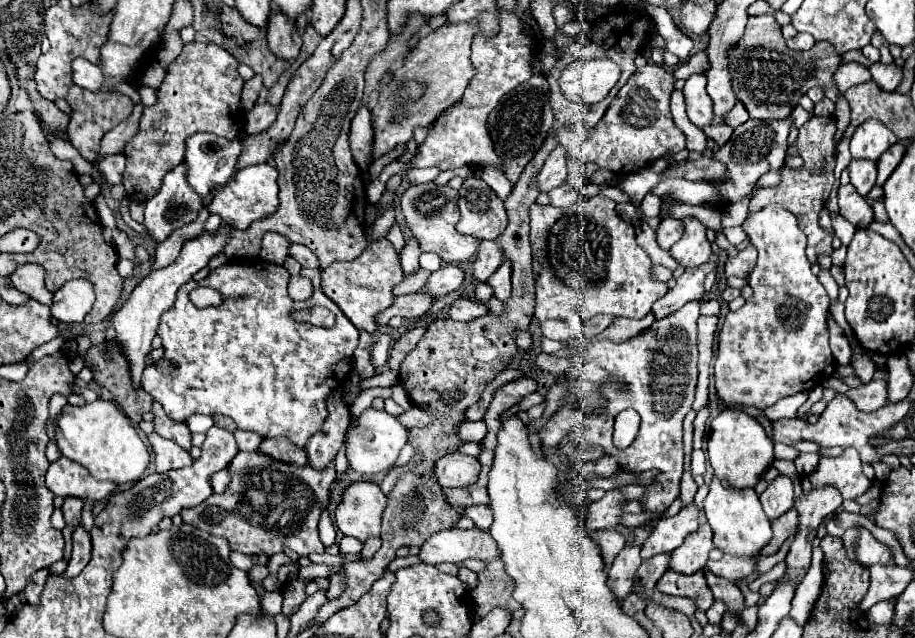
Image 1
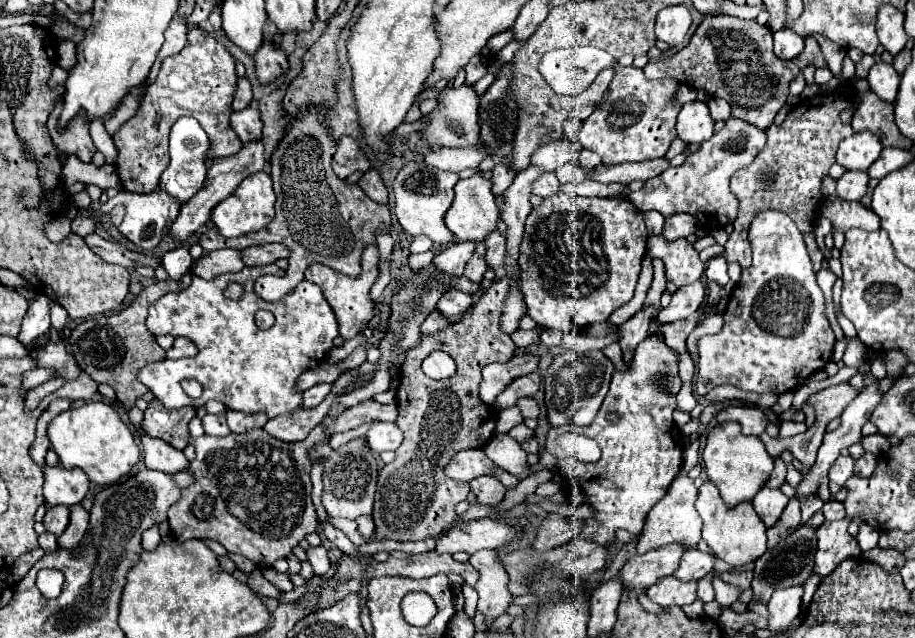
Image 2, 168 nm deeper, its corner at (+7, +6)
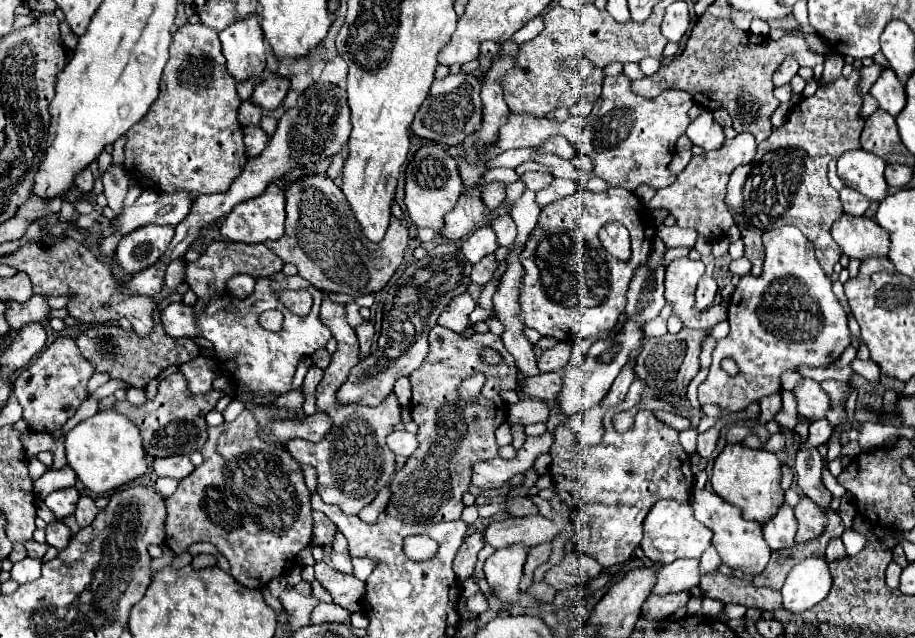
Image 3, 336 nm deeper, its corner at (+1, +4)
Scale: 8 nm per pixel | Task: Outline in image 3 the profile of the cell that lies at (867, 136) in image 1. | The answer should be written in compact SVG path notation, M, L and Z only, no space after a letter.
M862 148L848 150L838 158L838 176L844 180L844 184L860 190L870 200L880 202L886 198L884 166L886 162L876 154Z

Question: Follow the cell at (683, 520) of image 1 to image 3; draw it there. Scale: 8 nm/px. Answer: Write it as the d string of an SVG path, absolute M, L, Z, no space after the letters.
M660 500L652 510L648 512L648 518L644 520L644 538L640 542L646 558L652 562L662 562L670 564L678 558L700 558L702 552L710 546L712 540L712 530L708 530L704 524L700 524L688 502L680 500Z

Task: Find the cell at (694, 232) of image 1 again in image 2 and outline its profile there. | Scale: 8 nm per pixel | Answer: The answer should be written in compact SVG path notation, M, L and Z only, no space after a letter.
M662 235L649 236L648 256L660 258L664 262L666 278L676 288L698 280L704 272L704 262L700 262L698 252L684 238L668 244L668 241Z

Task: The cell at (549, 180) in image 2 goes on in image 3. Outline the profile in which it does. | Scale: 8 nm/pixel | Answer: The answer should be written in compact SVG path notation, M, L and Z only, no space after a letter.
M526 172L522 176L522 182L526 184L526 188L530 188L534 192L540 192L540 190L548 188L552 184L552 180L554 178L550 174L546 174L546 172Z

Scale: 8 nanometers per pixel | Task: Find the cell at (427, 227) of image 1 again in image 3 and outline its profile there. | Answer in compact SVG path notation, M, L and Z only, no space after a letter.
M428 144L422 146L414 160L406 168L406 212L408 218L418 228L432 228L438 234L444 230L444 216L456 206L460 194L464 192L464 184L458 172L458 162L448 158L444 146Z

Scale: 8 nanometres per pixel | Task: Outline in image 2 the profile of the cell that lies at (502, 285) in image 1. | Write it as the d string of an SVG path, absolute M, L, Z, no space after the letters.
M492 230L490 236L486 236L484 244L486 244L486 264L494 268L496 278L504 278L506 270L504 270L502 260L506 252L506 238L498 230Z

